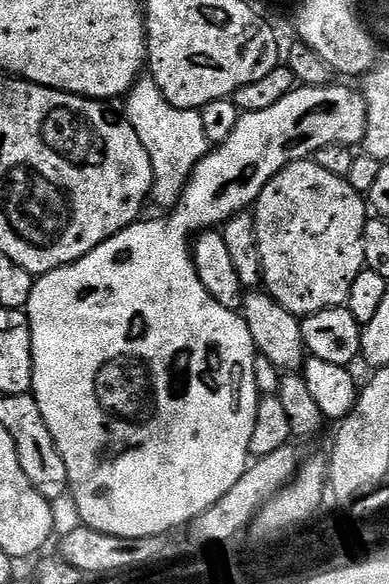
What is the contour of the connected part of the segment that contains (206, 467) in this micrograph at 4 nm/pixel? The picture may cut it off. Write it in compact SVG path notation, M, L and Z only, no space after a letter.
M331 83L324 87L303 85L295 87L291 93L284 95L280 103L268 107L268 111L252 111L239 116L236 128L224 143L213 146L206 158L194 169L190 182L184 187L178 202L159 221L139 219L126 229L121 229L114 237L100 243L88 255L84 255L71 265L53 269L50 273L41 274L32 287L32 299L28 299L24 310L30 316L32 331L32 355L34 356L34 388L32 395L36 403L40 403L40 412L44 414L44 423L48 423L48 431L52 431L52 439L56 439L56 447L64 459L64 467L68 467L70 487L68 492L74 497L79 507L83 526L94 528L98 532L118 537L154 536L169 534L172 529L189 526L201 513L208 511L216 499L228 495L232 487L236 487L239 479L246 474L248 462L251 460L250 444L252 443L252 427L256 427L256 407L260 400L260 392L256 379L256 350L252 331L248 331L248 323L241 312L220 307L208 291L204 291L204 283L200 283L200 275L194 266L192 238L208 229L218 229L226 224L230 217L237 213L247 212L258 200L260 191L272 178L292 161L305 161L313 158L320 147L329 145L361 146L366 130L366 98L361 92L349 89L346 85Z

